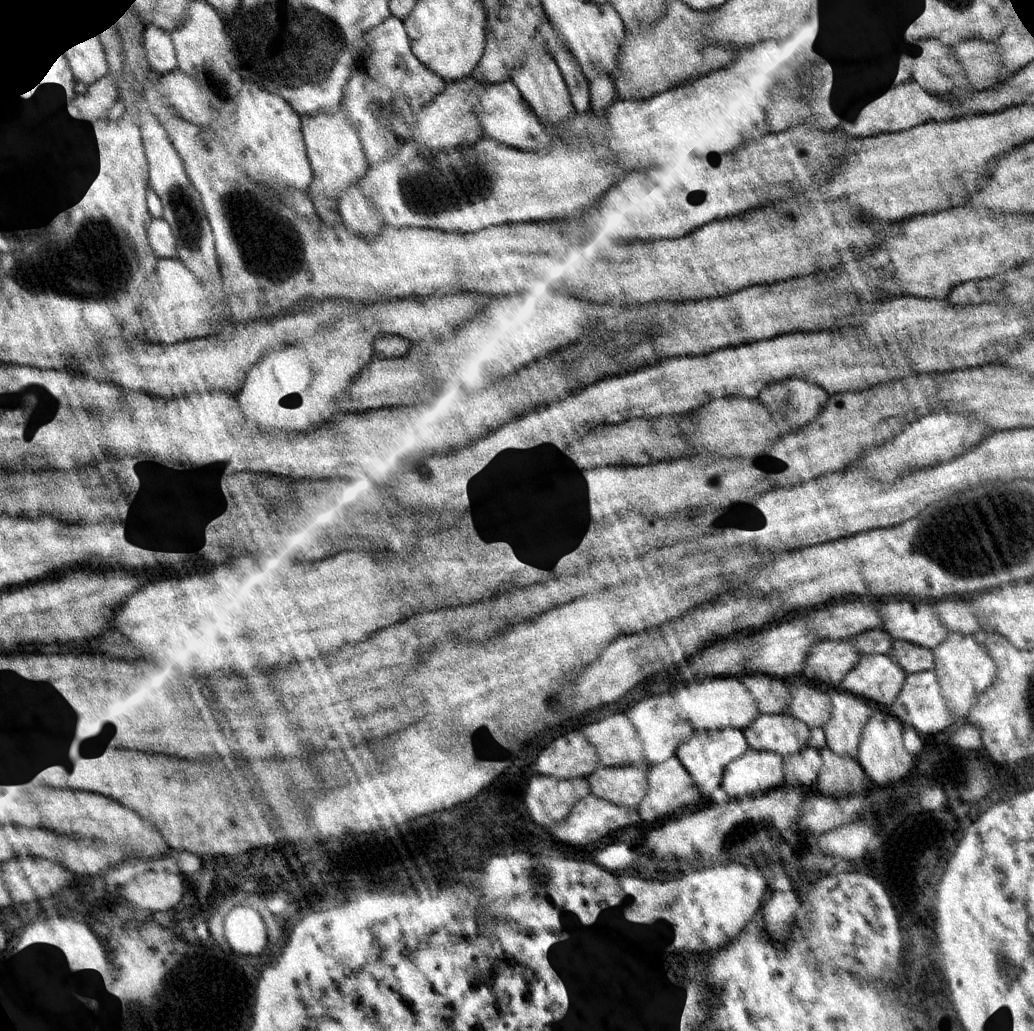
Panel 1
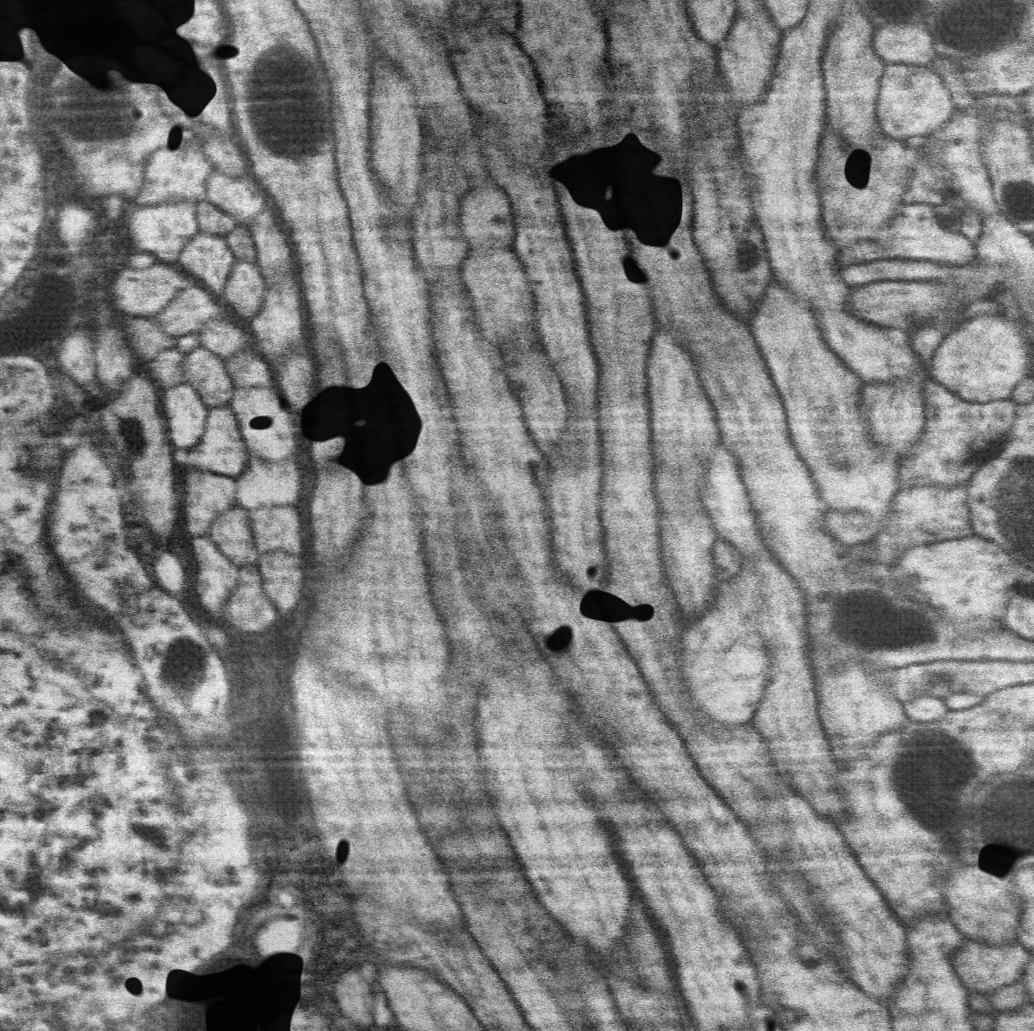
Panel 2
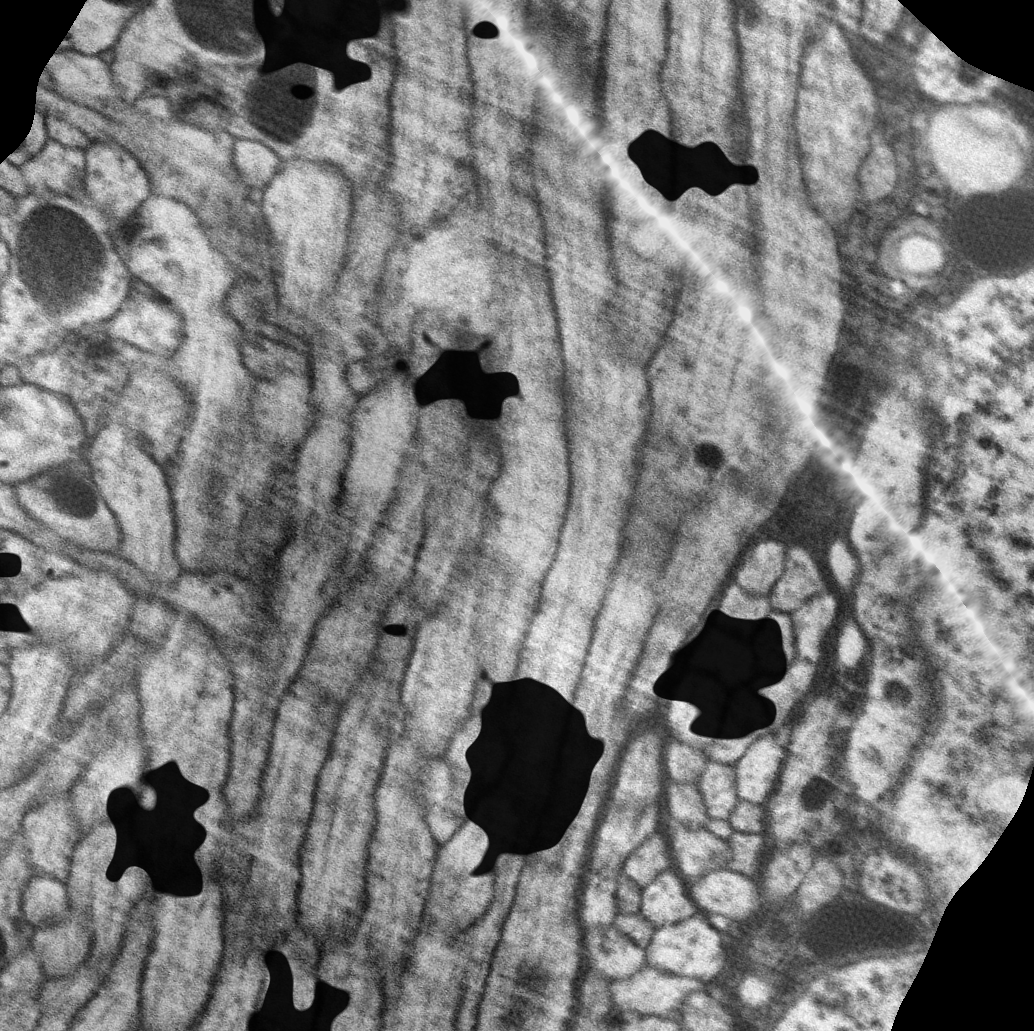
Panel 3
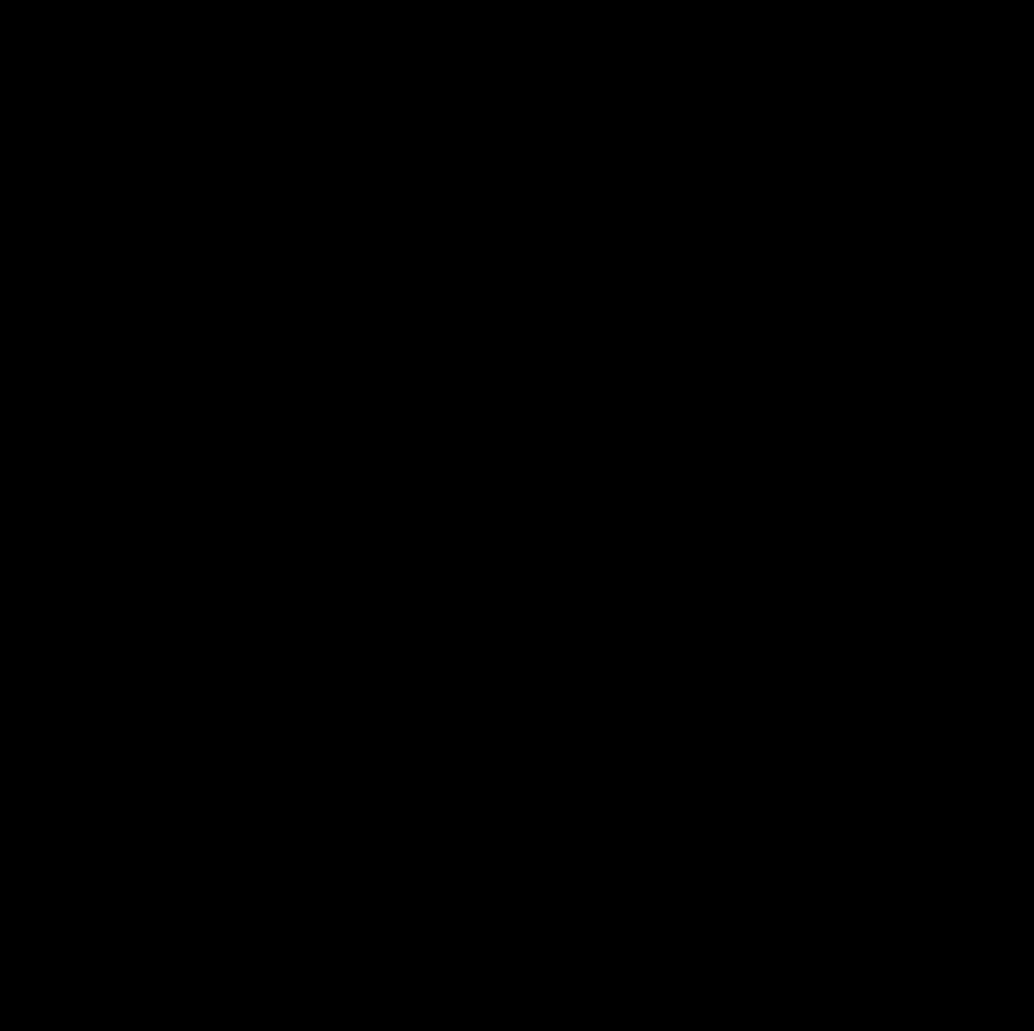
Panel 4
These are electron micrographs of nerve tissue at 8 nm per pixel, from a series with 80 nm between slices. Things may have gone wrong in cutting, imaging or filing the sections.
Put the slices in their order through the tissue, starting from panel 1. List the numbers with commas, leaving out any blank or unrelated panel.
1, 2, 3

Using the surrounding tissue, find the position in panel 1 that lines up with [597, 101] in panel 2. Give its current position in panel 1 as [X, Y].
[841, 259]

